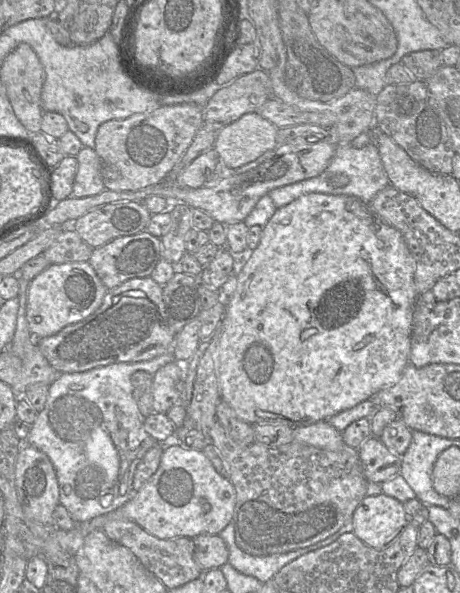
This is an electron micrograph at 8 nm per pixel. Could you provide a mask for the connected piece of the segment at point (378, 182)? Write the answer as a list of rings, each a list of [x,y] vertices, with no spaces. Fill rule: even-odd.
[[[371,141],[362,148],[351,144],[337,144],[334,157],[326,170],[318,176],[271,190],[268,195],[276,208],[281,208],[302,195],[323,193],[353,196],[369,203],[376,194],[390,185],[388,175],[382,164],[377,145]]]

